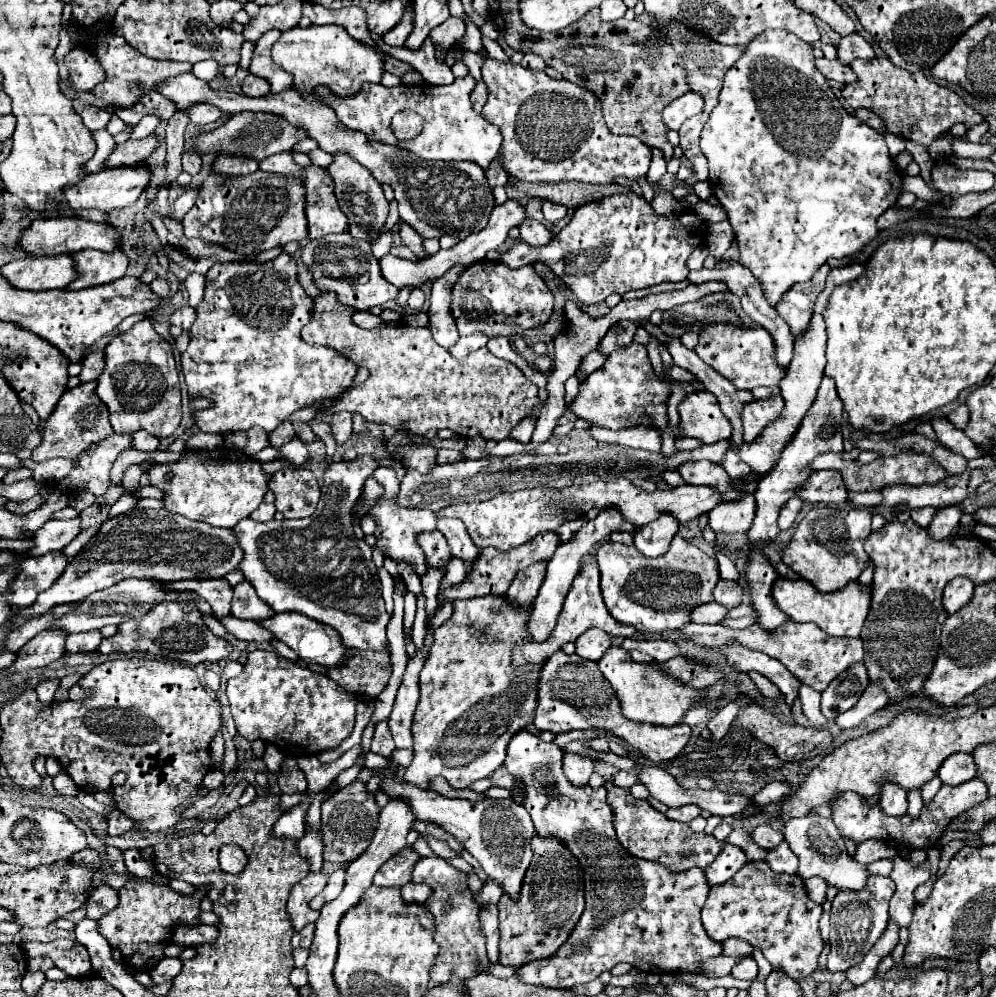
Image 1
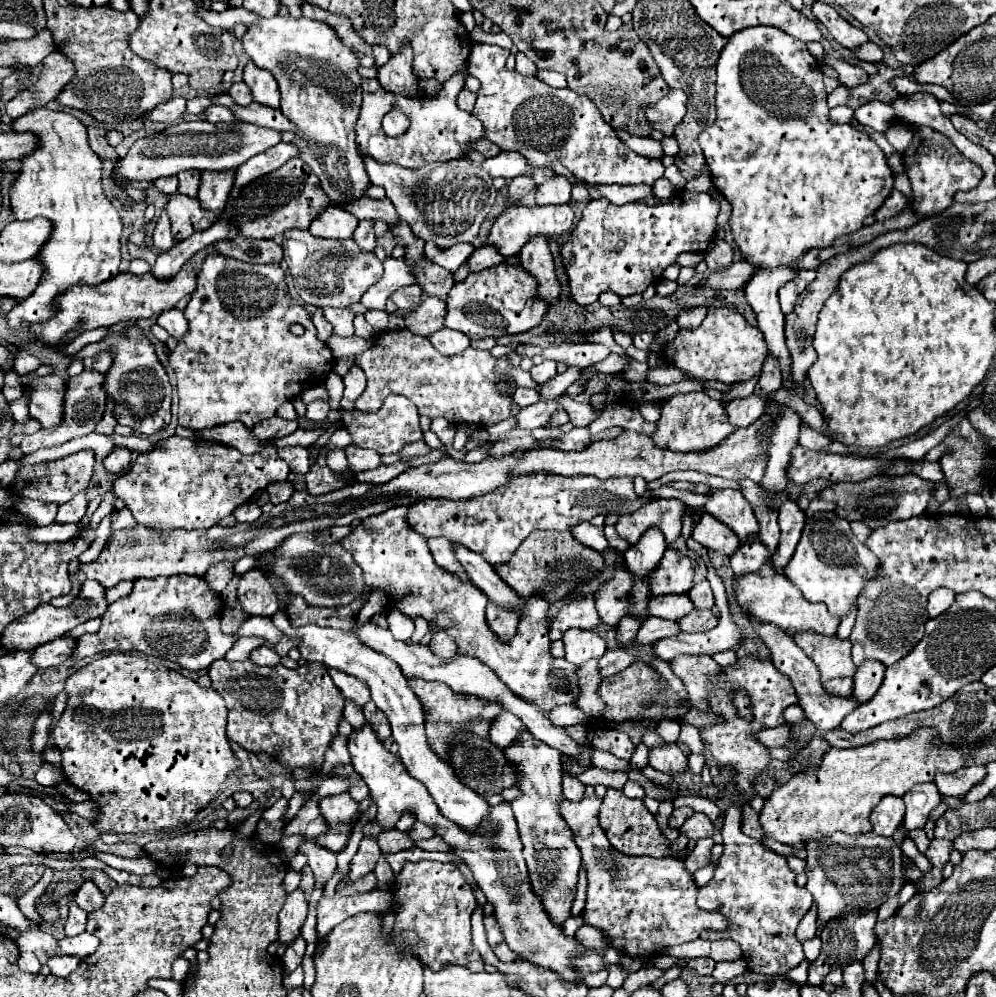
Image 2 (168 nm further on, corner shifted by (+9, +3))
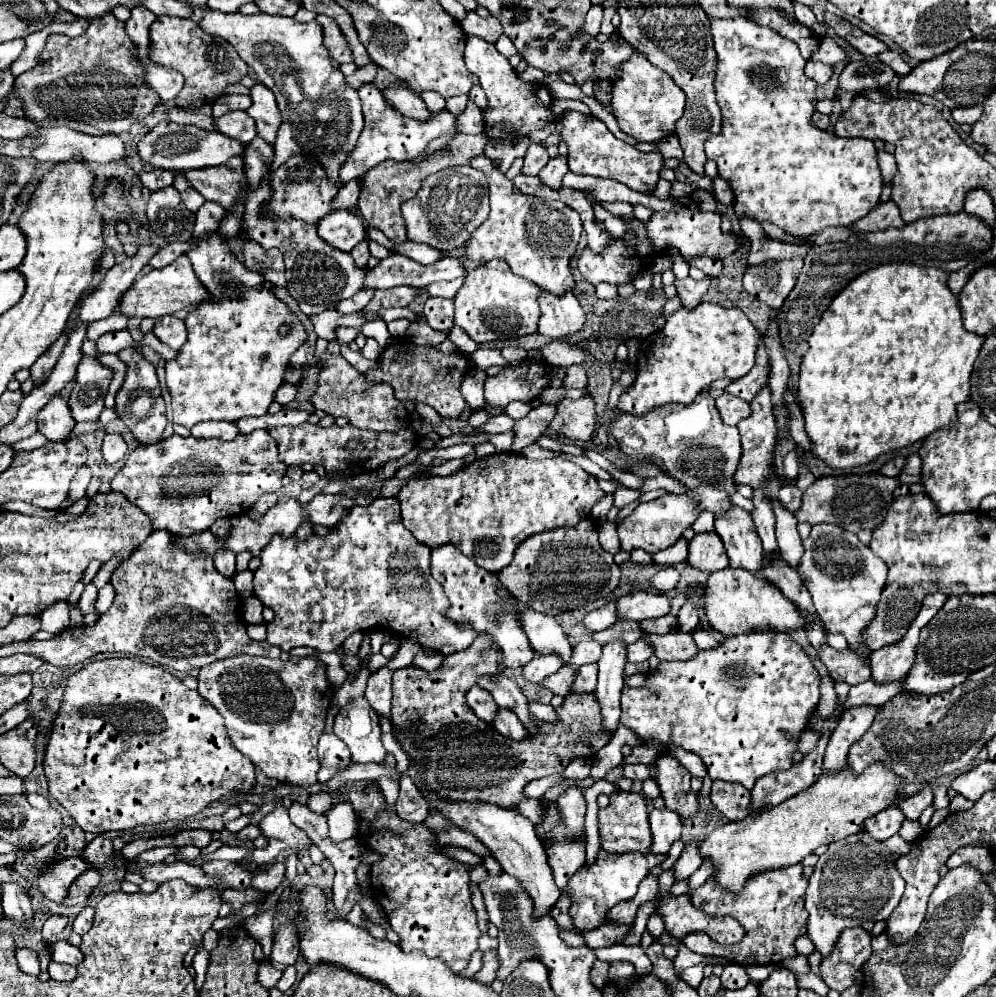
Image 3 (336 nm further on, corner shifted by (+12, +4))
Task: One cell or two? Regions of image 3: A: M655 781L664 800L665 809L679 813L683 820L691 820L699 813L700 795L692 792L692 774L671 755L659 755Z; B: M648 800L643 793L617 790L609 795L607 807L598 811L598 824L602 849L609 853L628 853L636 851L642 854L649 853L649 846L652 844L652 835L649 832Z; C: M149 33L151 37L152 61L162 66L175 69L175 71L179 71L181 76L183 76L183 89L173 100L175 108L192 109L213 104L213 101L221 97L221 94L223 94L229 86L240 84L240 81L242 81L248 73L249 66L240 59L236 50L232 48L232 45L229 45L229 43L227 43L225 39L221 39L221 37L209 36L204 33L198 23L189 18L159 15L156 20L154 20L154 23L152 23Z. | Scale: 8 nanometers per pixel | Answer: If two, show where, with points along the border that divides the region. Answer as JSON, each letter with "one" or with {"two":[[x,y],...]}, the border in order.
{"A":"one","B":"one","C":"one"}

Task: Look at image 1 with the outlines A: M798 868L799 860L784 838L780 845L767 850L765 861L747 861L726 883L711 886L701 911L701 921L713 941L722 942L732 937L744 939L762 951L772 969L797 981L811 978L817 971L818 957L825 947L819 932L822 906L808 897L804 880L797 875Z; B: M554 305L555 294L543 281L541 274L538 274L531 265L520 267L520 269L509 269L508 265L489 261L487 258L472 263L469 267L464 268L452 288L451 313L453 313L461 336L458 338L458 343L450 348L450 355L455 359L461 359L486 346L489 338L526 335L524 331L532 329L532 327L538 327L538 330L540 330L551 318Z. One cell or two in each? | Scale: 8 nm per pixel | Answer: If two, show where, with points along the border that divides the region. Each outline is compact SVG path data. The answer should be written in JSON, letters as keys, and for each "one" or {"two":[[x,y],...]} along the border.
{"A":{"two":[[765,861],[776,872],[796,874]]},"B":{"two":[[461,336],[478,331],[483,332],[488,338]]}}

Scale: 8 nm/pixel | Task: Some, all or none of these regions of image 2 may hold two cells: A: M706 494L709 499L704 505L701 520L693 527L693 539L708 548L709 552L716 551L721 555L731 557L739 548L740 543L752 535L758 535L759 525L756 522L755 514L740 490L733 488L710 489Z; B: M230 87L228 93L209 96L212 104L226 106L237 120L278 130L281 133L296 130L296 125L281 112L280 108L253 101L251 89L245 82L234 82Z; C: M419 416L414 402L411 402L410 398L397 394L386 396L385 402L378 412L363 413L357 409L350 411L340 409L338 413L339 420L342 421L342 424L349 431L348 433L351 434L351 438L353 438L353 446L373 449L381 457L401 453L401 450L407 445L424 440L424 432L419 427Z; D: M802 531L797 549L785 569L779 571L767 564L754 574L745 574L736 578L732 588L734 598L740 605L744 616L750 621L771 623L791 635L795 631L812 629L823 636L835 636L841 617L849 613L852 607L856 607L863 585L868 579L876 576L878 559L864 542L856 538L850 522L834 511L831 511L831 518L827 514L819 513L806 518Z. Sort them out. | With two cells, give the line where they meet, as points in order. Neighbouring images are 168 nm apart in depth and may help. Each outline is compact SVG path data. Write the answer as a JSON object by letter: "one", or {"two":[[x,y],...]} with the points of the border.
{"A":{"two":[[703,510],[708,511],[725,523],[738,537],[740,542]]},"B":{"two":[[229,93],[237,104],[247,105],[253,101]]},"C":"one","D":{"two":[[782,571],[786,578],[807,599],[813,602],[821,602],[831,613],[840,617]]}}

